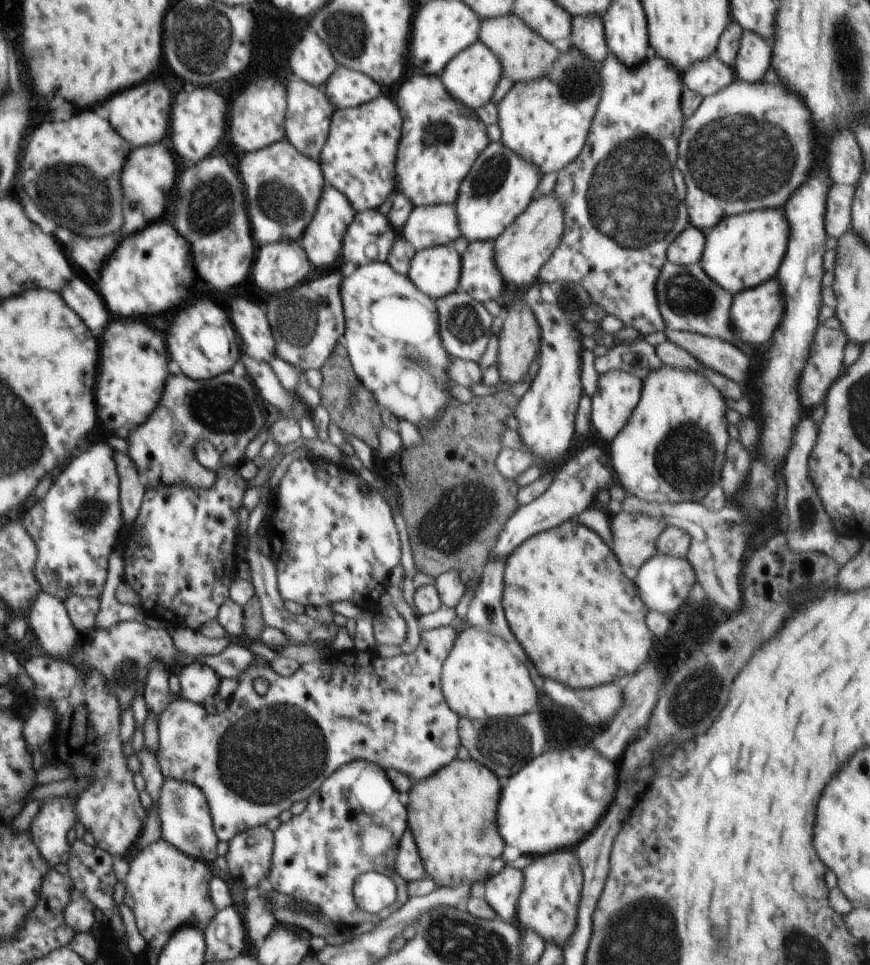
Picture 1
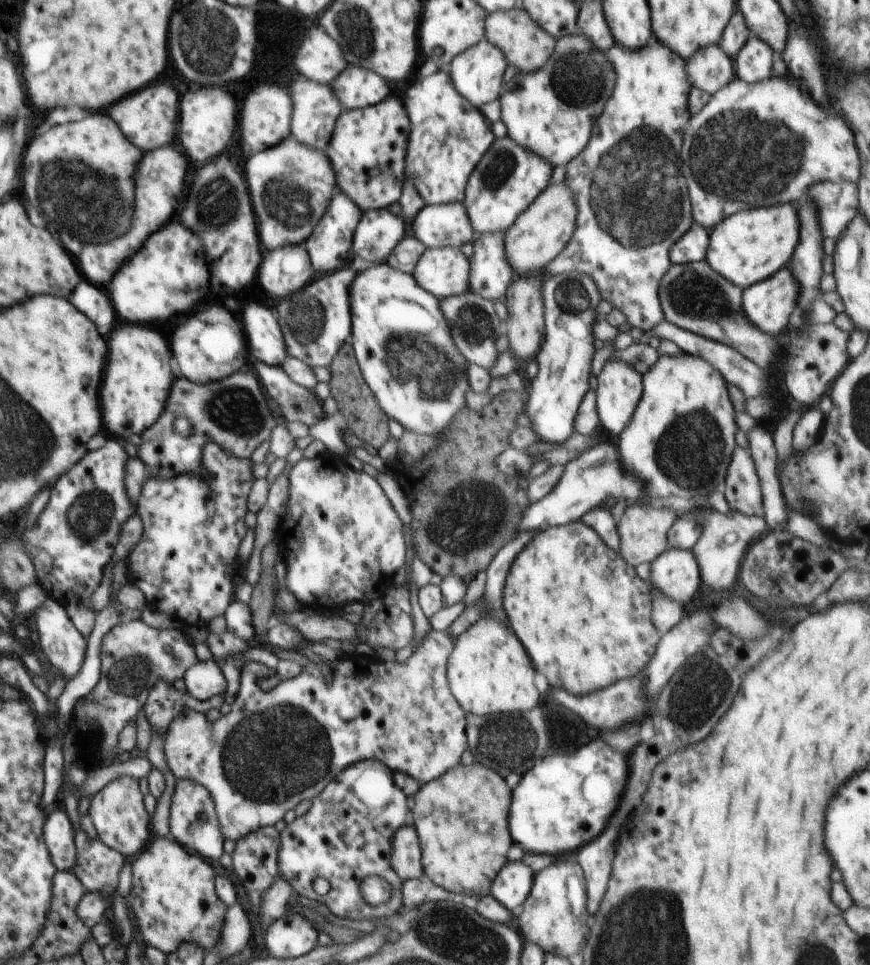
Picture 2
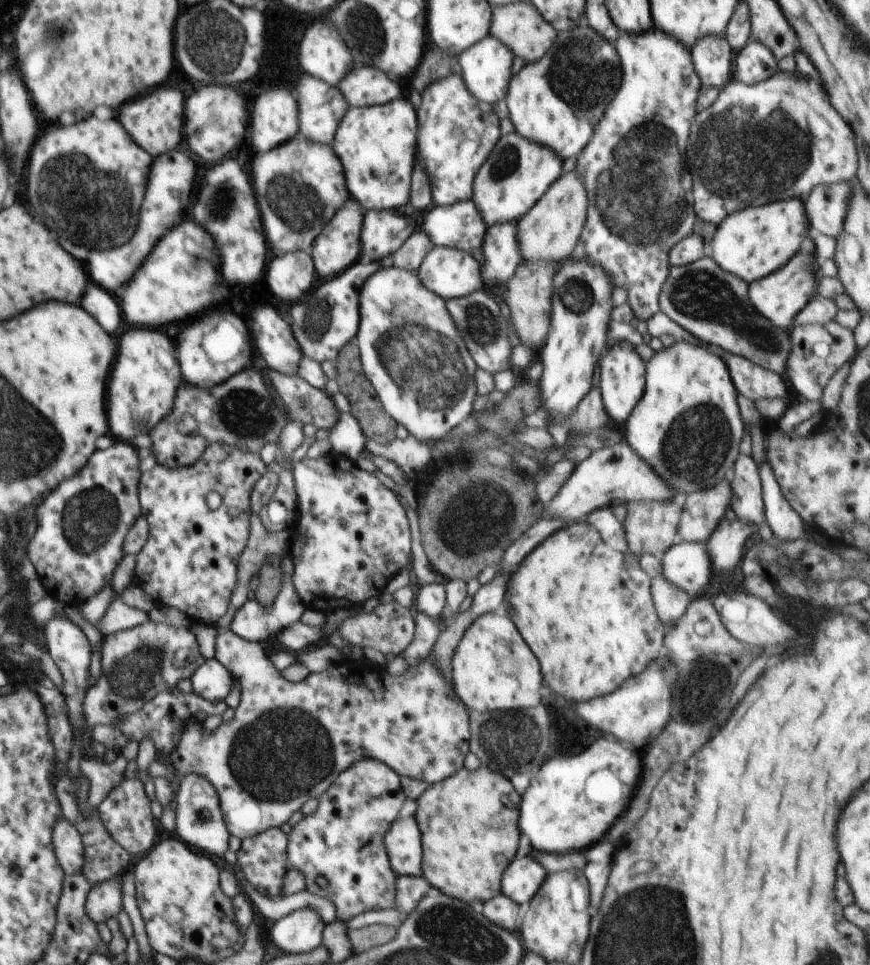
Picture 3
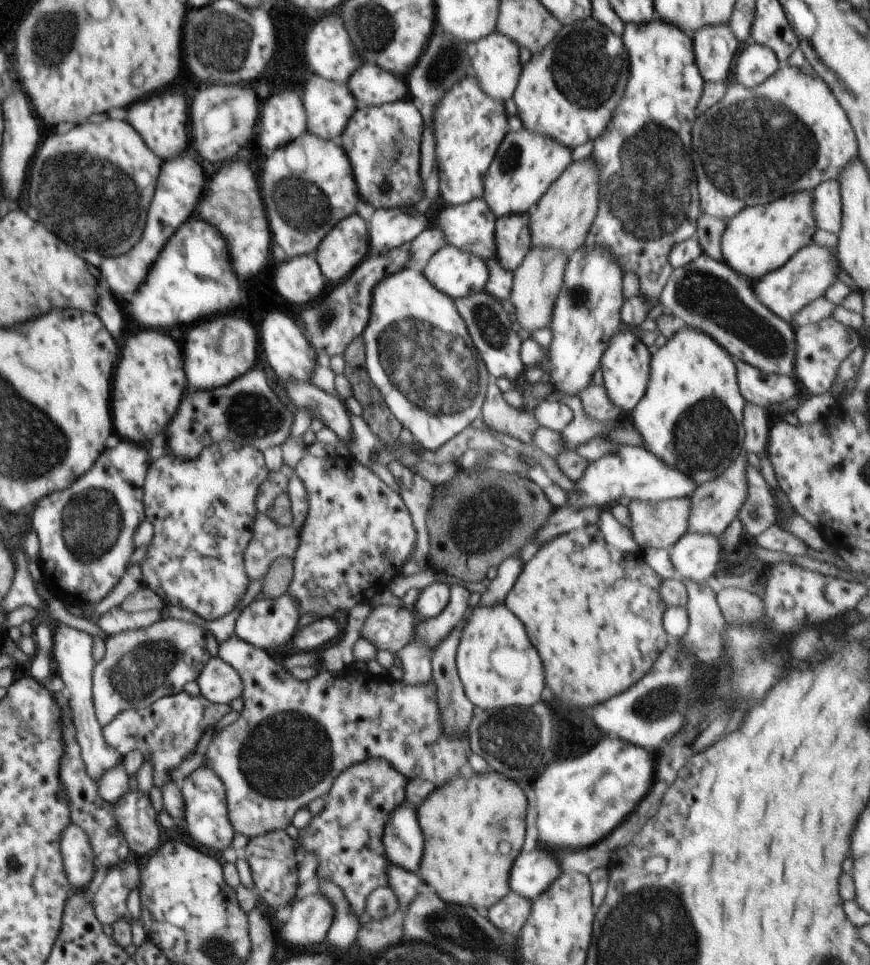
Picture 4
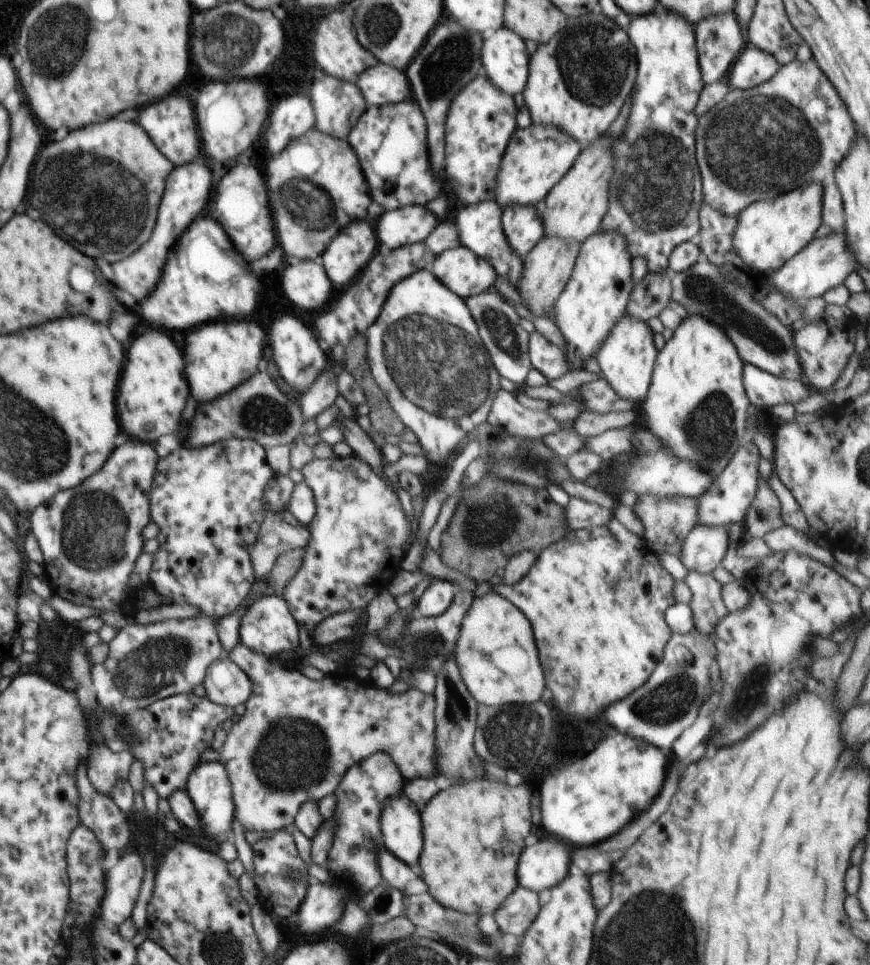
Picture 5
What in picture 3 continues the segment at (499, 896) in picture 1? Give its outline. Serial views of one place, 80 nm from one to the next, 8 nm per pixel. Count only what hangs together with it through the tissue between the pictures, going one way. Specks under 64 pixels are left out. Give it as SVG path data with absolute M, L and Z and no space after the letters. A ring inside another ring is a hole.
M532 854L524 858L515 857L506 867L501 880L501 894L515 900L519 906L528 904L541 889L546 880L547 870L535 861Z

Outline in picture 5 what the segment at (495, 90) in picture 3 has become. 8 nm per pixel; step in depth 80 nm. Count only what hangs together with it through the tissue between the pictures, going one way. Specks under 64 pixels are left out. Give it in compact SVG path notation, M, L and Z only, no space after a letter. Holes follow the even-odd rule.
M502 26L497 31L484 34L482 52L481 61L487 72L486 78L506 94L516 96L523 92L531 59L525 38Z

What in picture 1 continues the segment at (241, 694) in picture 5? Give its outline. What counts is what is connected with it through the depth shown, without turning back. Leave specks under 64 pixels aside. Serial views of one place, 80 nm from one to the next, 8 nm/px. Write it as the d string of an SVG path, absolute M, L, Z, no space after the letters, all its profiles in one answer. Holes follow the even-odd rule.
M198 661L183 666L177 675L181 682L182 692L180 698L198 703L199 705L203 704L204 699L208 698L208 696L213 697L217 694L222 680L211 666L199 663Z

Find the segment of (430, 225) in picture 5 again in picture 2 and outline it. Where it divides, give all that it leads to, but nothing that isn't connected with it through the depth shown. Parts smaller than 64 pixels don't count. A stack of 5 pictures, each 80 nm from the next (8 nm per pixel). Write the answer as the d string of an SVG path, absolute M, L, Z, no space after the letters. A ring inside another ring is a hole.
M389 209L363 211L353 235L352 257L364 258L366 262L378 262L388 258L394 247L404 238L406 224L400 215L392 214Z

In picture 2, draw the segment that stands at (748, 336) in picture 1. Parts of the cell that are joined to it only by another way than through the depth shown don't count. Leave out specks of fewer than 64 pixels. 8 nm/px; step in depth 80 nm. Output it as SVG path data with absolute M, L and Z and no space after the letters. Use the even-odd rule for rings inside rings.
M781 268L770 278L761 280L743 290L742 306L747 317L760 331L768 335L780 334L788 331L788 322L792 312L799 307L801 288L794 280L795 276L789 268Z

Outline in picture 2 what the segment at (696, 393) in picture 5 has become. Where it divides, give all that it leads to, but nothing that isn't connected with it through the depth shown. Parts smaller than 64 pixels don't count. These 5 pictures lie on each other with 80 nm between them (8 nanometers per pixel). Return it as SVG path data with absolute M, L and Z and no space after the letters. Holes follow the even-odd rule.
M682 351L675 355L660 355L658 360L650 369L643 374L643 393L634 409L632 418L628 421L626 428L622 429L619 434L618 450L620 454L620 460L623 462L623 467L634 473L644 484L645 493L647 496L656 497L659 499L668 498L669 496L680 496L691 500L698 498L704 498L708 494L712 494L712 490L724 482L724 476L726 476L726 470L730 466L730 460L732 460L732 452L736 448L736 442L734 442L734 436L736 436L736 412L734 412L734 406L730 402L730 396L728 396L728 386L726 386L726 380L718 374L718 370L714 368L710 363L706 362L699 356Z

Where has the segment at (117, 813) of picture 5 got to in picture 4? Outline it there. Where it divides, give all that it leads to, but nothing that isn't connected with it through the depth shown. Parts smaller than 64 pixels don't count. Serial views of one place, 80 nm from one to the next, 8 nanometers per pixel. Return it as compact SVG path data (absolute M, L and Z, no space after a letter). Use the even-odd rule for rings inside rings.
M55 692L54 698L60 704L62 708L62 734L64 734L64 744L66 744L66 754L62 758L62 768L60 768L60 778L64 782L64 786L68 791L70 798L69 803L71 806L71 822L75 825L81 826L89 836L94 854L95 854L95 872L100 866L106 866L109 864L109 869L116 866L118 863L127 861L128 854L130 854L131 848L121 831L121 828L116 822L113 815L113 806L102 799L98 795L98 785L92 780L92 777L87 773L86 766L84 766L84 760L80 756L80 746L74 738L74 724L72 724L72 709L68 704L68 695L65 692Z

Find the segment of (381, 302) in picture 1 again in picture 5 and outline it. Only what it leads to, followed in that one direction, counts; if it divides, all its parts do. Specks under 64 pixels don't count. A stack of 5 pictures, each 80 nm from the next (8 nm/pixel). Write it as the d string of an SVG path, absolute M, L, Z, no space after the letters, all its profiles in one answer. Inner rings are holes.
M430 268L411 274L408 278L401 280L394 288L391 288L389 297L382 307L380 316L367 328L365 342L367 344L367 358L370 360L371 375L374 377L376 384L383 390L389 400L394 412L400 417L400 420L408 426L417 436L418 443L422 447L425 457L433 464L442 466L448 459L453 459L458 444L468 436L475 428L481 426L488 420L490 409L495 394L500 389L498 382L499 372L494 368L487 348L479 334L477 320L471 313L470 307L466 304L466 299L452 292L441 280L435 277Z

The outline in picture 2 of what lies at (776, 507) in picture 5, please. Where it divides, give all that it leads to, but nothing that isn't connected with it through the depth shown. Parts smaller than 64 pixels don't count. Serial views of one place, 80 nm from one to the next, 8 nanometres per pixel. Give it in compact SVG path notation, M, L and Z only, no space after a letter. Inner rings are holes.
M736 448L726 476L726 500L732 510L748 516L762 516L760 482L754 470L754 460L744 448Z

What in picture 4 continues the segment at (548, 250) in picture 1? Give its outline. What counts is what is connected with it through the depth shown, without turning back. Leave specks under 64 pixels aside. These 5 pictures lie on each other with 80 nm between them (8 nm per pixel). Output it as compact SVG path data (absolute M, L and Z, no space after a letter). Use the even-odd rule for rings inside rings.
M590 157L570 163L530 212L533 246L550 247L567 255L582 246L599 211L600 184L599 170Z

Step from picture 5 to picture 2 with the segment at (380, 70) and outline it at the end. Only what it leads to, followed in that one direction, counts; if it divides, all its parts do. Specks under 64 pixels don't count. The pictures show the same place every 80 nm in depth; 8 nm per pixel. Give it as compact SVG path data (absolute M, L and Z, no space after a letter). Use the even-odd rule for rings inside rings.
M348 65L330 84L343 109L363 109L387 99L392 88L377 72Z

